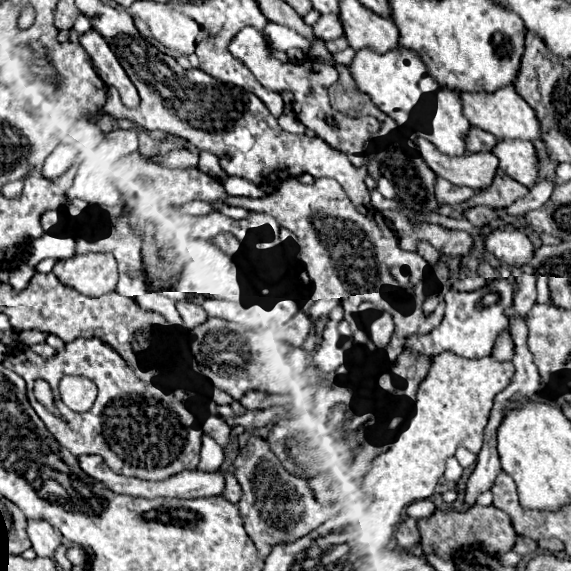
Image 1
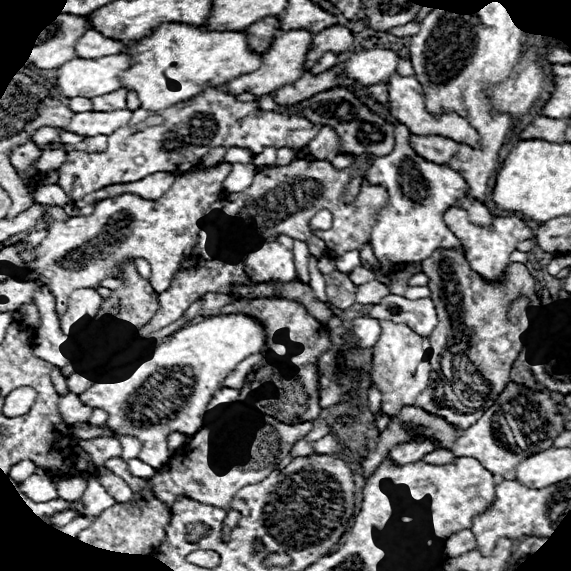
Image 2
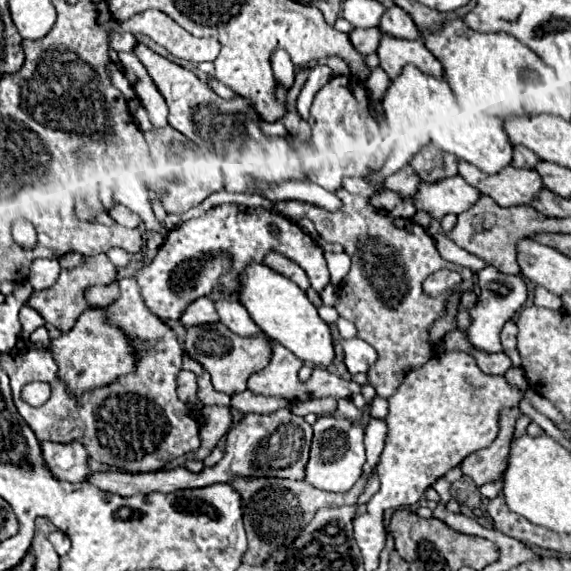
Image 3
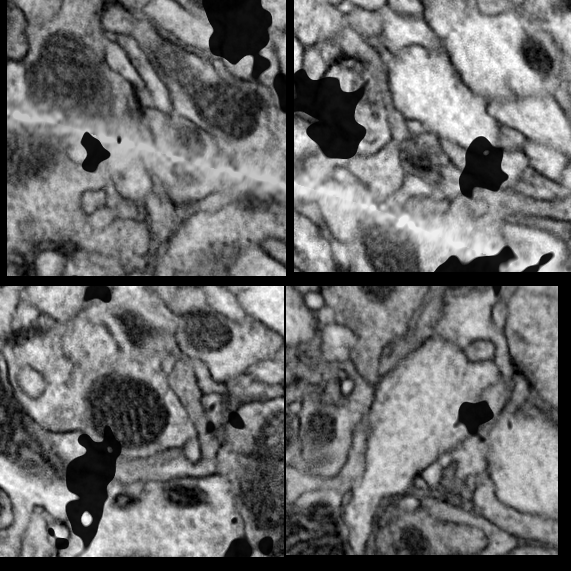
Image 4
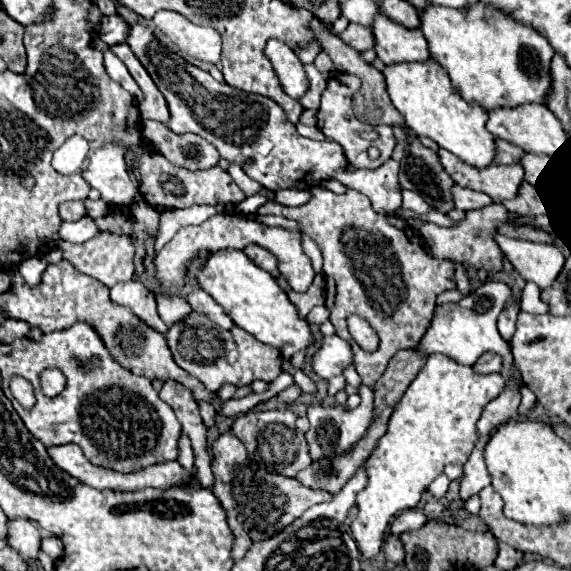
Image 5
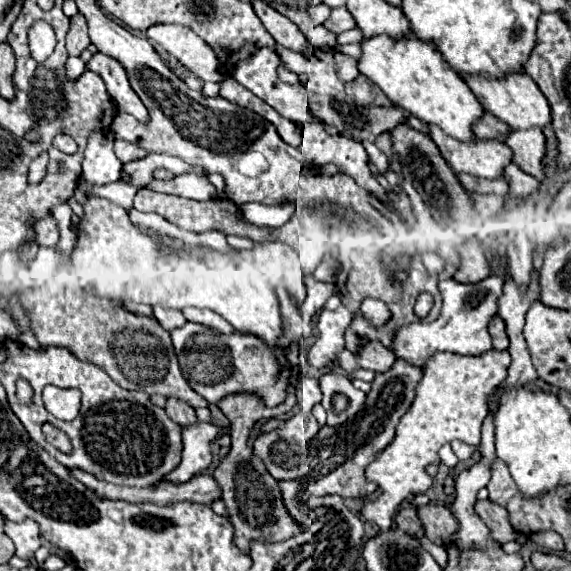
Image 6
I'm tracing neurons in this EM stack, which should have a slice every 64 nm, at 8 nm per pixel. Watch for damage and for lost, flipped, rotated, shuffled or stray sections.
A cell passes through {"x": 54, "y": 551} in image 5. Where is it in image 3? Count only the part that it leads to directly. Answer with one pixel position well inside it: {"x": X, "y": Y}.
{"x": 61, "y": 543}

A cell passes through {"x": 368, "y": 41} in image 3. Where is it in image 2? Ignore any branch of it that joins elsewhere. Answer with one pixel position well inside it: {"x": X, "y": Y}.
{"x": 117, "y": 100}

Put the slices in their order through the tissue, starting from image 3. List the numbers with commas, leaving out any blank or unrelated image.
3, 4, 5, 1, 6, 2

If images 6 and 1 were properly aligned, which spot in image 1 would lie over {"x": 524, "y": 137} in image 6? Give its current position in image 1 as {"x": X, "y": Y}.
{"x": 508, "y": 144}

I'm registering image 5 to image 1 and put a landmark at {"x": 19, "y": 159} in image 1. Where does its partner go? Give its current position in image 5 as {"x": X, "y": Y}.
{"x": 31, "y": 149}

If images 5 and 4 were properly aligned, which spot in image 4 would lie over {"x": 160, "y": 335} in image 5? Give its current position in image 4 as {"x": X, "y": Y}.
{"x": 166, "y": 322}

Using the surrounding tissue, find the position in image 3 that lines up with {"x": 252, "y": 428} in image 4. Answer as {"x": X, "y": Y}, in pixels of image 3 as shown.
{"x": 253, "y": 439}

